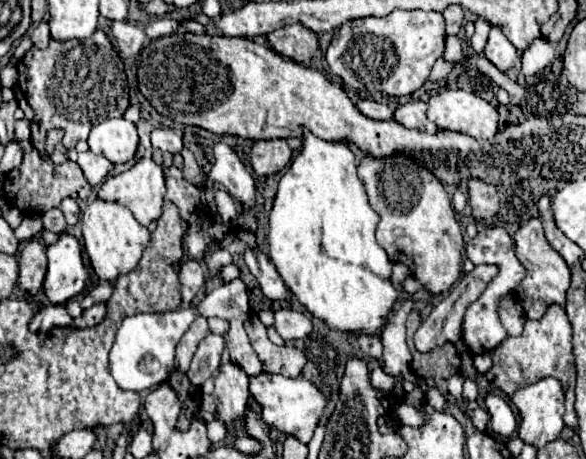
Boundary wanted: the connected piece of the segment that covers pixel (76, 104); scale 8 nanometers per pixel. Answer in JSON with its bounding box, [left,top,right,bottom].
[19,31,129,165]

